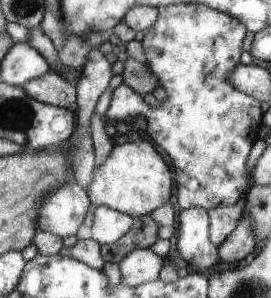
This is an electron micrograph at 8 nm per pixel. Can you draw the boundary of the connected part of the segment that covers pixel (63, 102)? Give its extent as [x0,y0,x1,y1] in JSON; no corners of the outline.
[23,71,76,109]

